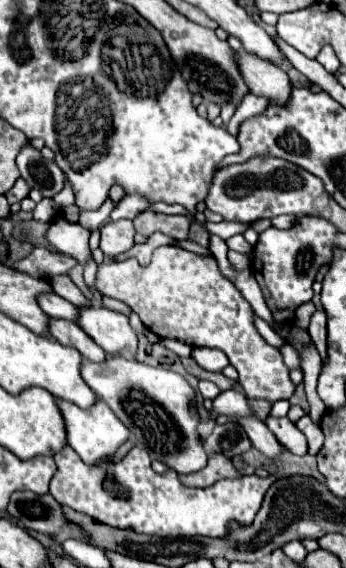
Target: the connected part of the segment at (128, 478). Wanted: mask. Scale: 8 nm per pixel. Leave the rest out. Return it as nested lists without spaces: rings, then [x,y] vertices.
[[[69,446],[53,458],[57,464],[57,474],[51,480],[51,494],[55,500],[59,500],[59,504],[87,514],[95,522],[107,526],[133,528],[141,534],[173,538],[197,534],[213,538],[225,536],[229,520],[251,524],[257,510],[261,508],[261,500],[269,484],[275,482],[275,478],[257,478],[253,474],[243,476],[241,480],[221,480],[209,488],[187,488],[179,482],[175,470],[155,474],[151,470],[149,454],[139,446],[131,448],[117,464],[99,462],[95,466],[87,466]]]

